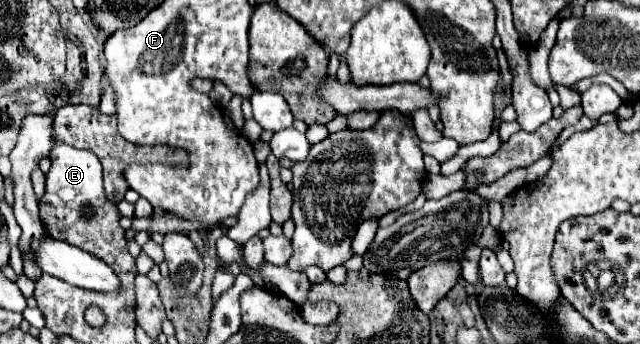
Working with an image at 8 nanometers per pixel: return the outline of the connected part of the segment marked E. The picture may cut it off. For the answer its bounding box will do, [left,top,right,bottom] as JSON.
[40,141,136,297]

